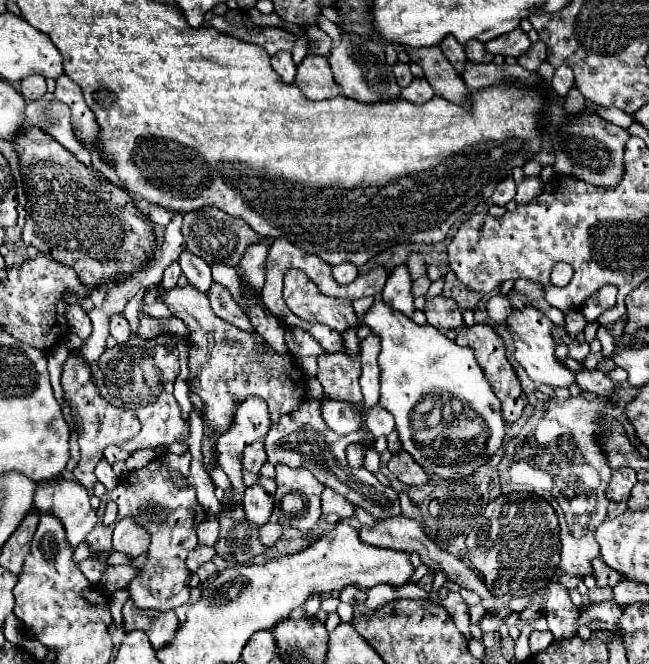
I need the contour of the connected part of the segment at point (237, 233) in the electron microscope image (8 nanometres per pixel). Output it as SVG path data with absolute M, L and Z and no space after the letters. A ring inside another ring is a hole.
M207 206L207 208L195 210L195 212L183 214L183 228L181 228L181 232L185 234L187 248L193 254L201 256L207 264L237 266L241 256L245 254L245 248L259 242L259 234L247 222L241 222L239 218L233 218L233 216L229 216L223 210L213 208L213 206Z

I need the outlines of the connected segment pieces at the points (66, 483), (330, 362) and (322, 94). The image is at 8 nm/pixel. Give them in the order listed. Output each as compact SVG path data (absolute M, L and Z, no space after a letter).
M57 478L41 482L33 502L41 514L53 514L61 520L73 548L83 542L97 524L97 512L89 504L89 492L75 480Z
M343 352L323 354L319 358L317 378L333 400L351 400L361 404L363 394L359 388L359 374L361 362L357 358L347 358Z
M307 56L299 62L295 84L309 100L327 100L341 94L325 56Z

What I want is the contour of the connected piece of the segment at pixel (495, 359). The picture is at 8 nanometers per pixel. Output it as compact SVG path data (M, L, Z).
M475 324L475 326L471 326L471 328L459 330L455 342L457 342L459 346L469 346L469 348L475 350L475 358L477 358L479 366L483 368L485 376L489 378L489 384L491 384L493 392L495 392L495 394L499 396L499 400L501 400L505 422L509 422L509 424L517 422L517 420L521 418L521 412L523 412L525 404L527 404L527 396L525 396L525 392L523 392L523 388L521 388L521 384L519 384L519 378L517 378L515 370L513 370L513 366L511 366L509 360L505 358L505 342L503 342L503 338L501 338L491 326L487 326L487 324Z

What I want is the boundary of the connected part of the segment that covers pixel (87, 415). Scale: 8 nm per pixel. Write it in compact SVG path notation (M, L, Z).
M73 350L67 360L63 362L63 370L61 370L61 386L63 386L63 394L67 404L71 406L71 416L75 420L77 426L77 434L79 434L79 448L81 448L81 462L77 464L77 468L73 470L73 476L87 488L93 490L97 478L93 474L97 462L103 458L103 450L109 444L121 444L131 440L137 432L139 432L139 420L131 410L123 410L123 408L115 408L113 404L109 404L101 394L99 388L95 386L93 378L91 378L91 368L89 362L83 360L83 356Z

